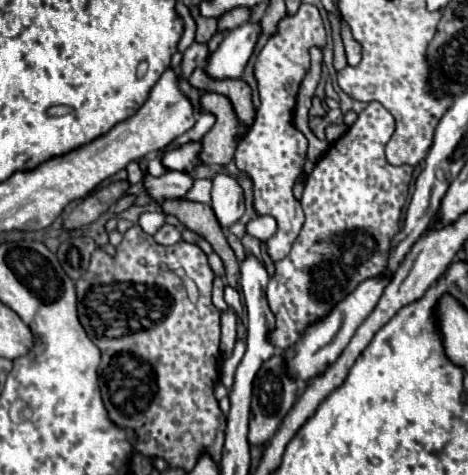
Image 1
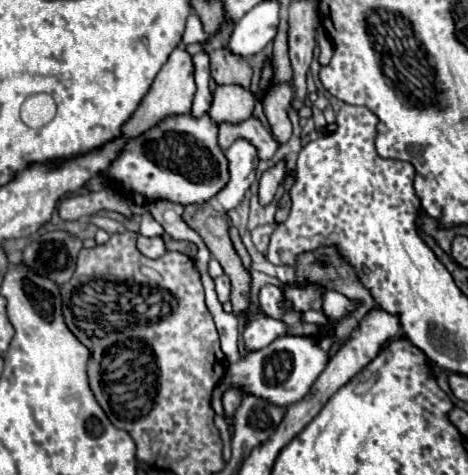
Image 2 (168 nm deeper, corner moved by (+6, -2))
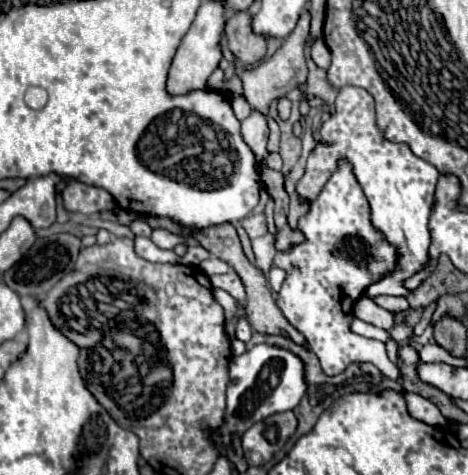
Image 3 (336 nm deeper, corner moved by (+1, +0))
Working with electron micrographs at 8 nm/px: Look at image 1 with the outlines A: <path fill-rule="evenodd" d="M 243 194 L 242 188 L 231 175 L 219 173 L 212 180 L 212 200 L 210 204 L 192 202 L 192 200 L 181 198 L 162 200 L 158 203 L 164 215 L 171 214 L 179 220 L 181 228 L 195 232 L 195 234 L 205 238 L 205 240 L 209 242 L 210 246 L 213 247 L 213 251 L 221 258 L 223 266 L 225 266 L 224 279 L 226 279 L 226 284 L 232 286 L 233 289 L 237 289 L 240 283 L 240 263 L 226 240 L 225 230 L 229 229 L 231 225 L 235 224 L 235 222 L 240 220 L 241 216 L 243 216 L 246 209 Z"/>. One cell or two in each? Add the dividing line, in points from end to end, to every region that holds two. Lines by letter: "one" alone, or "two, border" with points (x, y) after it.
A: two, border (210, 204), (214, 216), (224, 230)

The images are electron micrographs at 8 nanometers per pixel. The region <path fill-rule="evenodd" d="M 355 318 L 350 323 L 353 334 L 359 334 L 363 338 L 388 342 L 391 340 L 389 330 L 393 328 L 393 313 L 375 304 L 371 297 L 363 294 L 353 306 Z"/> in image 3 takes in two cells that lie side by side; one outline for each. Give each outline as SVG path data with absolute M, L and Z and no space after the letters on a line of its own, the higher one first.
M363 294L361 298L356 300L353 313L356 318L360 318L360 320L372 324L372 326L377 326L377 328L387 331L393 328L393 313L375 304L368 295Z
M356 317L352 320L352 323L350 323L350 330L353 334L359 334L359 336L363 338L379 340L379 342L386 343L391 340L391 335L387 330L372 326L372 324L368 324L368 322L364 322Z

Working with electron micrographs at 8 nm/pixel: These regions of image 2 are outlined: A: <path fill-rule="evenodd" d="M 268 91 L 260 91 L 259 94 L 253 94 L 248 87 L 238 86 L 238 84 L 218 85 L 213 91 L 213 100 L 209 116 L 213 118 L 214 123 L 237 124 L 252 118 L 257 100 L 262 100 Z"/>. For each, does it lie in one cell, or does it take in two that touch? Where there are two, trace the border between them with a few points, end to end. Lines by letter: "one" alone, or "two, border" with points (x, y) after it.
A: one

